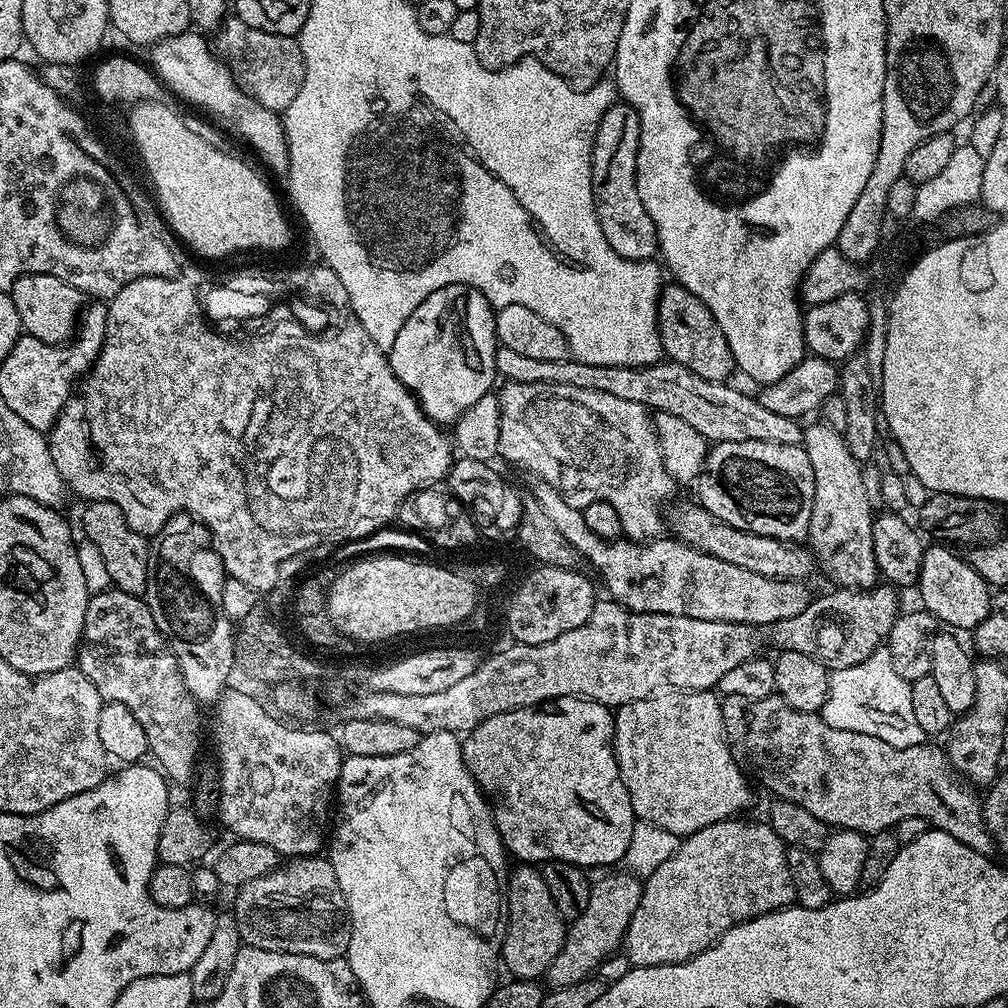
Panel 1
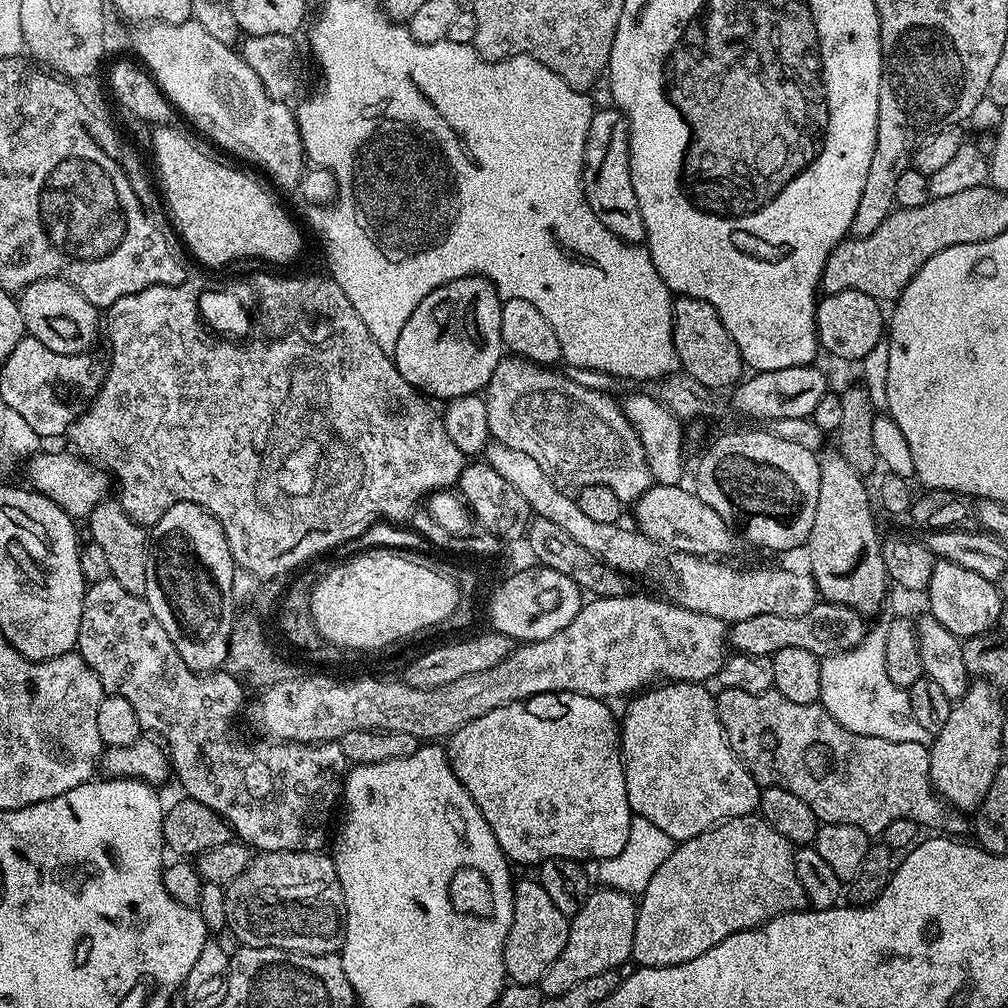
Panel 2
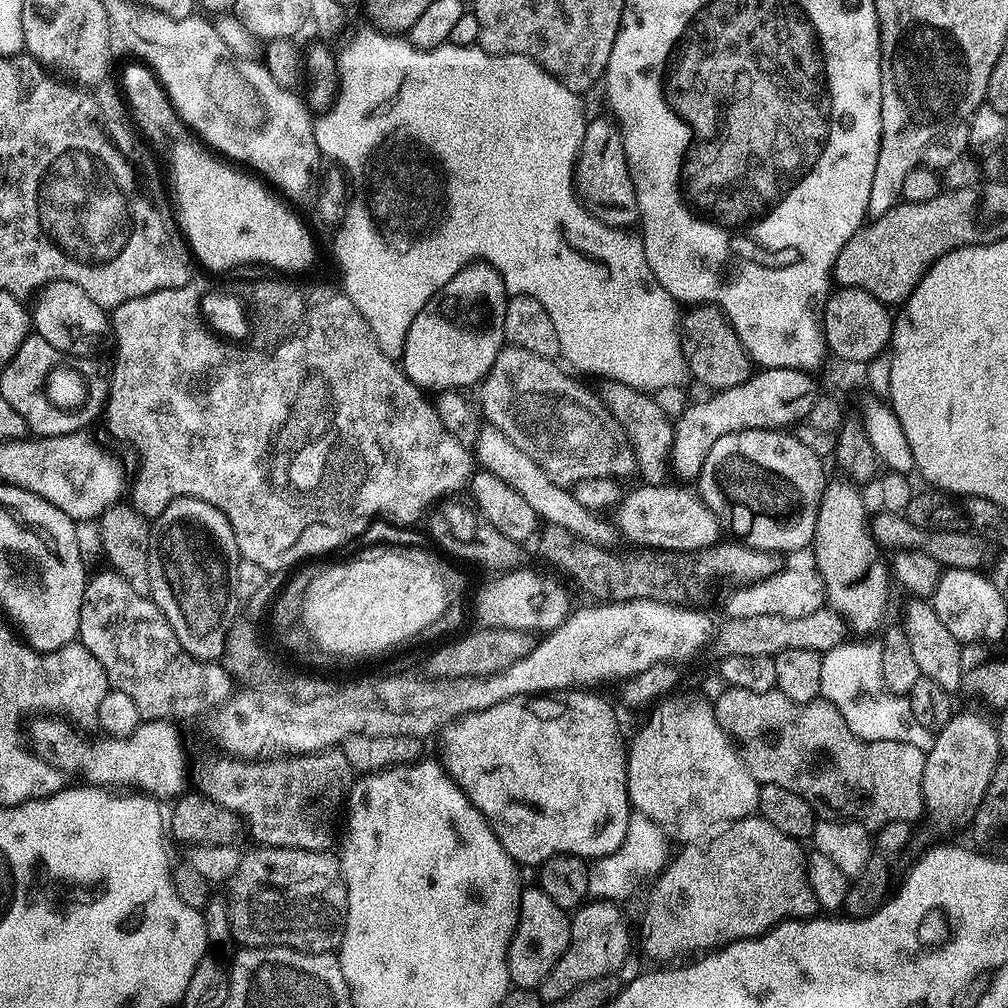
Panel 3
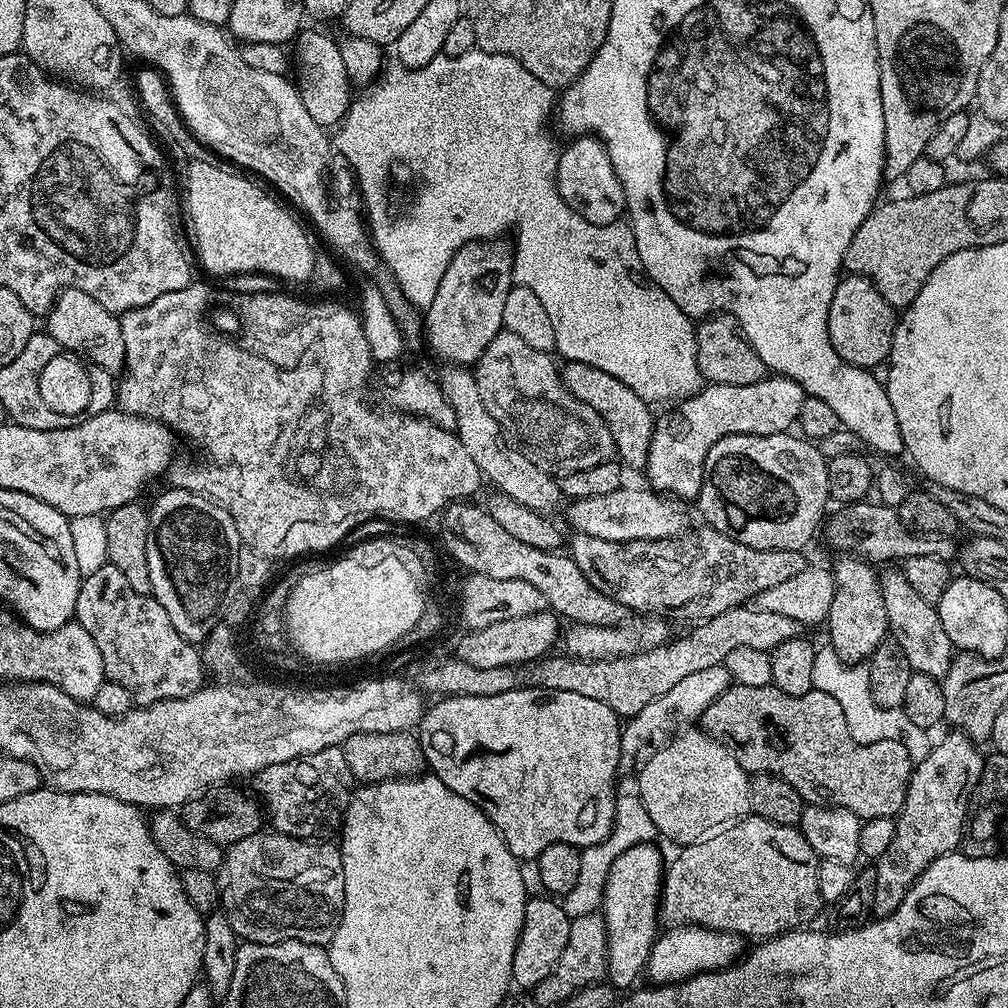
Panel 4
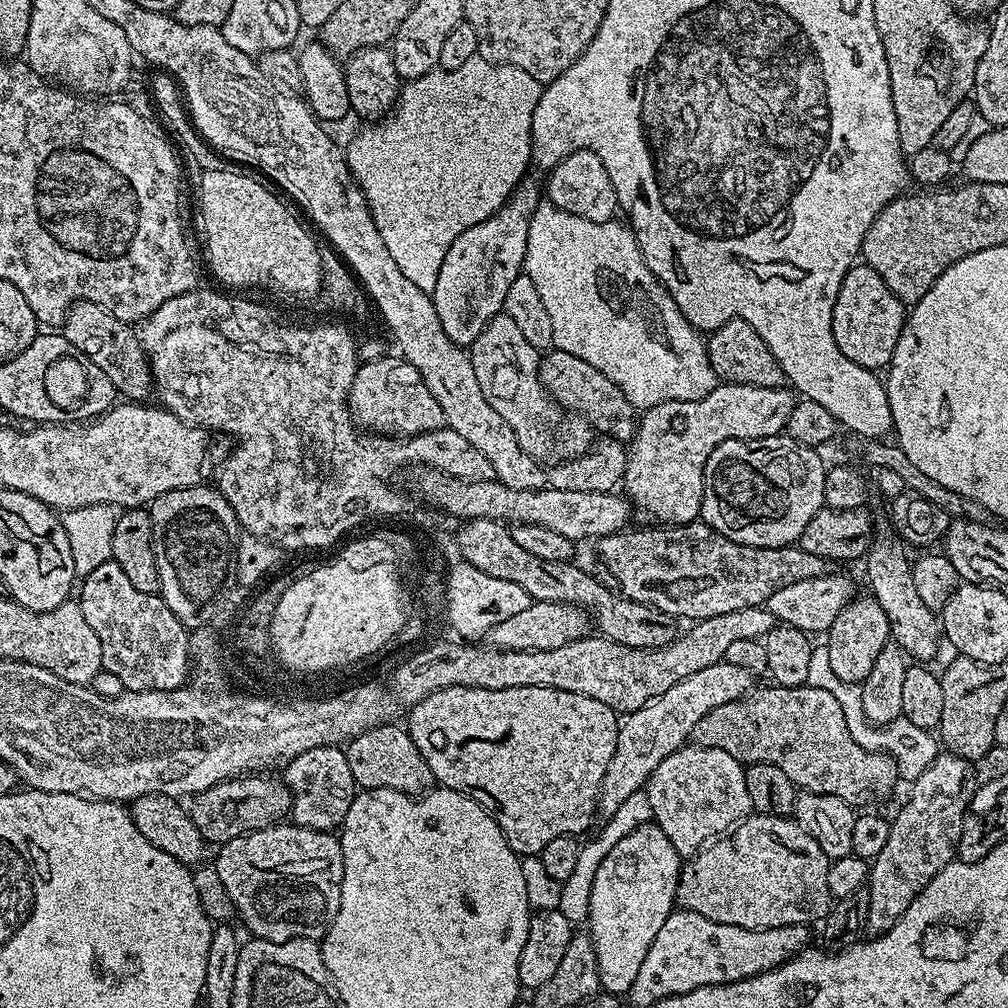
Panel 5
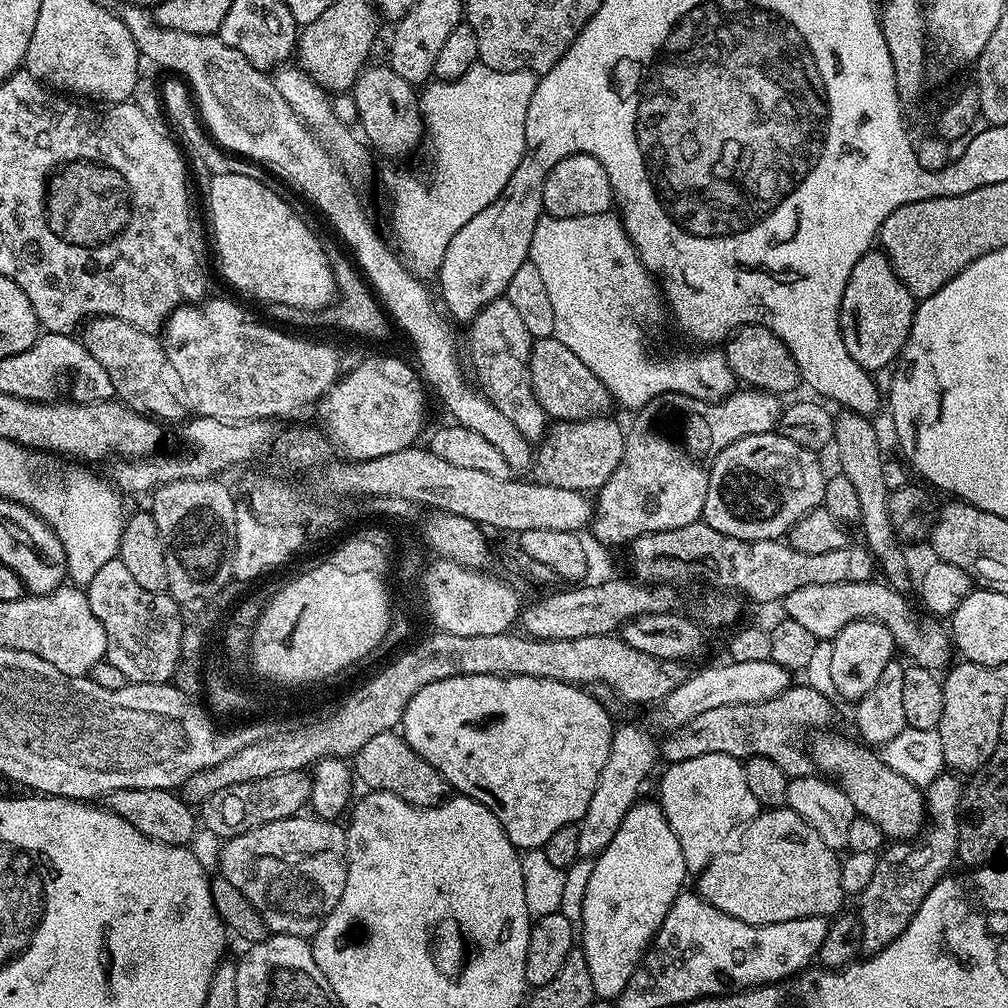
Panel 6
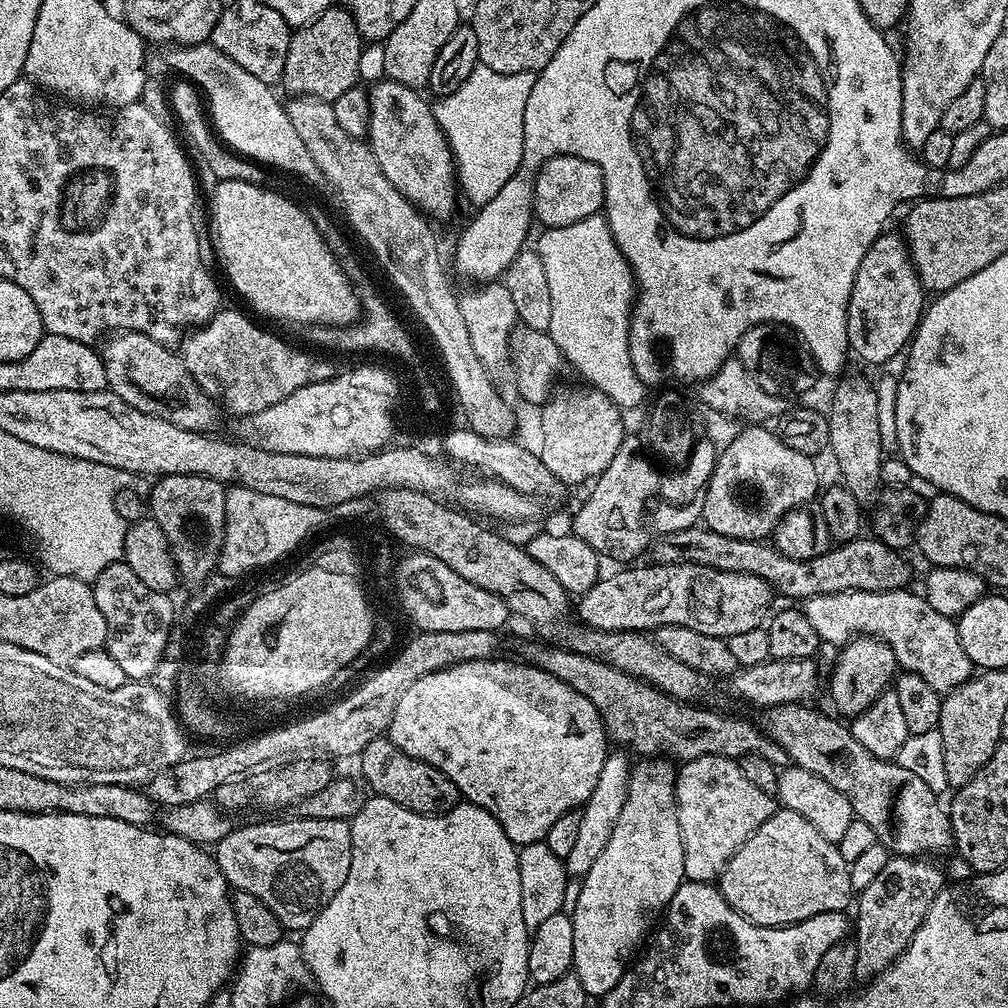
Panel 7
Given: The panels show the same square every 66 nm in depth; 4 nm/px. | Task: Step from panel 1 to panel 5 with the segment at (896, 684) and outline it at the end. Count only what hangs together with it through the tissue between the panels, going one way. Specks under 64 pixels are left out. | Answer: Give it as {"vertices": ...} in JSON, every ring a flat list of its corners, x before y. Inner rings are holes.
{"vertices":[[813,647,810,654,810,674,807,687,830,690,830,694,834,694,835,700,838,701,838,706,842,706,842,715,846,717,846,730,850,730,850,738,854,738,854,742,858,742,858,746,862,746,868,752,884,752,887,756,892,757,897,773,903,779,905,776,905,781,916,780,922,774,922,770,926,770,926,766,930,766,930,762,936,760,938,740,929,729,914,726,914,722,903,718,883,726,870,723,866,718,866,710,862,710,862,694,859,687,842,682,838,674,830,670,830,654,827,647]]}

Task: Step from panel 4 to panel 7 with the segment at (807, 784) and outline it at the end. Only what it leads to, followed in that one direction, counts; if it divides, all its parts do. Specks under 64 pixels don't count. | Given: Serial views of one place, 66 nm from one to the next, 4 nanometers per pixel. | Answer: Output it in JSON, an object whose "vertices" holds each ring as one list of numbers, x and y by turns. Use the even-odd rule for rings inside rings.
{"vertices":[[536,640,525,642,523,659,532,667,541,668,546,674,566,682,566,686,578,690,582,698,590,698,613,745,623,746,633,753,641,752,639,755,644,758,651,757,655,748,665,748,669,757,680,762,703,756,739,758,757,752,774,765,784,766,789,763,786,750,775,744,762,731,759,723,751,724,740,716,727,716,724,712,711,712,708,708,700,708,704,706,675,700,652,685,610,666,605,660,583,656,569,648]]}

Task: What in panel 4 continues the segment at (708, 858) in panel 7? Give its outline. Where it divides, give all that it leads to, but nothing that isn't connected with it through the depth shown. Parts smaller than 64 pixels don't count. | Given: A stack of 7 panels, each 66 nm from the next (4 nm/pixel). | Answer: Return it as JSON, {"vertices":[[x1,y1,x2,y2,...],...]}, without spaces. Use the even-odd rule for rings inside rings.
{"vertices":[[703,730,681,732,684,732,681,736,673,735,660,746,665,748,657,747,647,757,649,760,640,768,638,787,640,800,650,813,657,833,673,840,676,846,696,844,752,812,750,776,738,766,734,754,717,740,710,739]]}

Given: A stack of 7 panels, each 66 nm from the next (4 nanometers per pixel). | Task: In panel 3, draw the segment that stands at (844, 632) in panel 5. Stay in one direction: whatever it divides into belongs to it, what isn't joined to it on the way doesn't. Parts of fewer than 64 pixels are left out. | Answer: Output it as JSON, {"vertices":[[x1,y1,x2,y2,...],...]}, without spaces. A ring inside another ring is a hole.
{"vertices":[[839,479,825,487,820,499,810,553,824,583,827,607,840,616,849,633,857,632,857,637,864,638,885,623,890,568,880,561,882,549,870,533,870,514,864,509,861,489,847,479]]}

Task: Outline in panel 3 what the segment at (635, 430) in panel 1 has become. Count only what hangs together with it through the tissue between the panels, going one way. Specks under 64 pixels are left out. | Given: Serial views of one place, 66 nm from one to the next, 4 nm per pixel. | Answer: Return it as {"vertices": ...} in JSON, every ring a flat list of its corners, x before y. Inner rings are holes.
{"vertices":[[505,346,505,347,503,347,503,348,501,348,501,349,500,349,500,356,499,356,499,357,498,357,498,358,494,358,494,366,490,366,490,370,489,370,489,371,488,371,488,372,487,372,487,374,485,374,485,376,484,376,484,379,483,379,483,380,481,380,481,381,480,381,480,383,479,383,479,385,478,385,478,391,480,391,480,408,481,408,481,409,480,409,480,408,479,408,479,411,480,411,480,412,481,412,481,413,482,413,482,416,483,416,483,412,482,412,482,411,484,411,484,416,485,416,485,418,486,418,486,419,488,419,488,420,485,420,485,421,487,421,487,423,488,423,488,424,489,424,489,425,491,425,491,427,494,427,494,428,497,428,497,429,498,429,498,430,502,430,502,434,506,434,506,438,510,438,510,442,514,442,514,446,518,446,518,450,522,450,522,454,530,454,530,458,534,458,534,462,538,462,538,466,542,466,542,470,543,470,543,471,544,471,544,473,545,473,545,474,546,474,546,475,548,475,548,476,549,476,549,478,550,478,550,479,551,479,551,480,553,480,553,482,555,482,555,483,556,483,556,484,562,484,562,485,565,485,565,486,572,486,572,485,575,485,575,483,576,483,576,481,578,481,578,480,585,480,585,479,586,479,586,478,602,478,602,477,603,477,603,476,610,476,610,477,613,477,613,478,620,478,620,477,623,477,623,475,622,475,622,474,623,474,623,472,632,472,632,473,635,473,635,472,636,472,636,471,637,471,637,466,636,466,636,458,635,458,635,455,634,455,634,453,633,453,633,450,632,450,632,445,631,445,631,444,629,444,629,443,628,443,628,437,627,437,627,436,625,436,625,435,624,435,624,433,623,433,623,432,621,432,621,430,620,430,620,423,618,423,618,421,617,421,617,420,616,420,616,419,615,419,615,418,613,418,613,416,612,416,612,415,611,415,611,414,610,414,610,410,606,410,606,406,605,406,605,405,604,405,604,404,603,404,603,403,602,403,602,402,601,402,601,401,600,401,600,398,599,398,599,395,597,395,597,393,596,393,596,392,595,392,595,391,593,391,593,389,592,389,592,392,591,392,591,390,590,390,590,389,588,389,588,388,584,388,584,389,582,389,582,390,581,390,581,392,580,392,580,396,581,396,581,398,582,398,582,399,584,399,584,400,572,400,572,392,571,392,571,388,572,388,572,387,574,387,574,386,575,386,575,384,576,384,576,380,575,380,575,378,576,378,576,379,577,379,577,377,576,377,576,376,575,376,575,375,572,375,572,374,569,374,569,373,568,373,568,372,567,372,567,371,565,371,565,369,564,369,564,368,563,368,563,367,561,367,561,365,560,365,560,364,559,364,559,363,557,363,557,364,558,364,558,365,556,365,556,363,557,363,557,361,556,361,556,360,555,360,555,359,552,359,552,358,549,358,549,357,547,357,547,356,539,356,539,355,538,355,538,354,530,354,530,350,522,350,522,349,521,349,521,348,513,348,513,347,511,347,511,346]]}

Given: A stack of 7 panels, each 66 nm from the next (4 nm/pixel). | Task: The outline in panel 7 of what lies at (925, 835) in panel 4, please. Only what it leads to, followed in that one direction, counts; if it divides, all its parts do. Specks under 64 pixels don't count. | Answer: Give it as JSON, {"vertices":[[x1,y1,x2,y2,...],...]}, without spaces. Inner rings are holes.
{"vertices":[[893,855,886,866,882,866,874,882,859,889,854,904,854,943,858,950,856,975,861,981,879,976,903,954,918,926,922,926,934,898,946,887,943,870,932,862,928,858]]}

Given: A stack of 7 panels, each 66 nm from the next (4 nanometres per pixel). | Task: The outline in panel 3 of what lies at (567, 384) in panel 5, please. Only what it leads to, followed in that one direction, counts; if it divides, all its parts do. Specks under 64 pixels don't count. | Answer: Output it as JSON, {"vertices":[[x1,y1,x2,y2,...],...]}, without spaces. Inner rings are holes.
{"vertices":[[605,379,598,388,600,401,610,410,610,414,620,423,620,430,628,437,628,443,636,458,638,476,644,484,663,484,669,473,670,451,672,449,673,421,668,420,664,408,655,395,634,390,626,382],[665,474,665,476,664,476]]}

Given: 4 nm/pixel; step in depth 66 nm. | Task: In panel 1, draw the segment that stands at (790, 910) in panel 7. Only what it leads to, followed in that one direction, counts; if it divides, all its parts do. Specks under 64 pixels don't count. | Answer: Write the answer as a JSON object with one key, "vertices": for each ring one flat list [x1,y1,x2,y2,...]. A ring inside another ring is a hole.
{"vertices":[[733,818,723,820,722,822,714,822,714,826,706,826,702,830,698,830,694,834,683,837,681,839,678,850,670,858,666,858,666,862,662,862,662,866,658,866,658,870,654,870,654,874,650,874,643,881,644,889,642,890,642,898,638,902,638,910,634,910,634,918,630,918,630,926,624,935,622,952,628,955,628,964,633,968,645,968,646,966,666,966,667,964,677,964,678,962,686,962,692,960,702,950,712,947,716,941,721,940,729,930,734,926,738,926,747,920,758,918,762,914,770,914,776,912,780,908,790,908,796,904,796,891,794,890,794,878,790,878,790,866,788,865,788,848,784,840,778,838,778,834,772,829,771,824,756,820,740,820,744,818]]}

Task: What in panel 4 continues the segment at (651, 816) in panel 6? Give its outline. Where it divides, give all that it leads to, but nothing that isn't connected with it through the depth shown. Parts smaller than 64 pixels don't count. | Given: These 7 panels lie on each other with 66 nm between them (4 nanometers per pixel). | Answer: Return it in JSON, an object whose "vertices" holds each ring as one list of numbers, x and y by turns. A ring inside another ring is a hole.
{"vertices":[[655,843,639,844,638,846,630,846,630,850,626,850,626,854,618,854,618,858,614,859,613,865,610,866,609,876,606,878,605,890,603,896,602,915,604,918,604,928,608,931,608,974,606,977,607,983,611,984,613,988,617,990,623,990,623,988,631,989,639,976,645,971,648,963,648,955,652,949,652,943,657,938,658,929,656,929,656,916,658,920,658,913,661,911,660,898,662,895,662,885,664,883,664,874,666,871,666,860,660,857,660,852,656,849]]}

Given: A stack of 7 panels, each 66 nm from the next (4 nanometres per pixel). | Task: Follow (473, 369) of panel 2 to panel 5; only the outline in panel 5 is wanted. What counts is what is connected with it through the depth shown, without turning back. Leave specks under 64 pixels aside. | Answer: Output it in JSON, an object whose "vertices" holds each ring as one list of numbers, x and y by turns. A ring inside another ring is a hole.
{"vertices":[[528,182,517,184,507,202,494,215,467,228,463,236,454,238,450,250,446,250,438,282,430,295,434,310,438,310,442,330,446,330,446,336,456,344,469,346,475,340,477,343,488,323,501,315,510,282,522,275,530,232,530,219,526,218,526,213,533,204]]}

